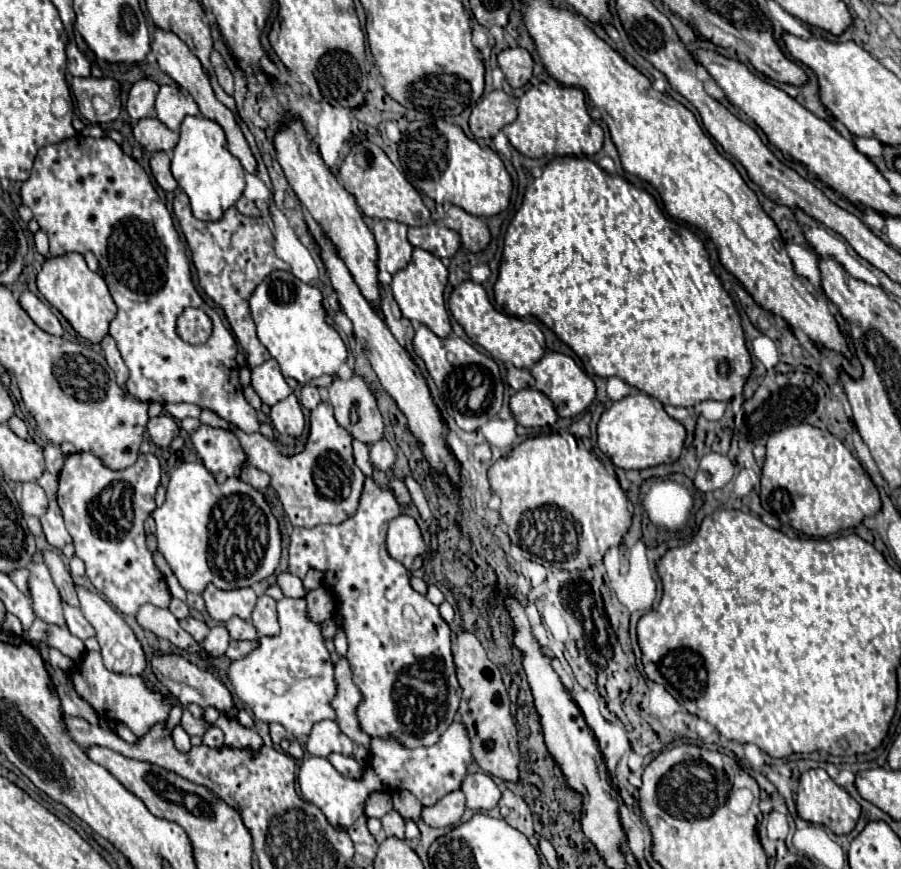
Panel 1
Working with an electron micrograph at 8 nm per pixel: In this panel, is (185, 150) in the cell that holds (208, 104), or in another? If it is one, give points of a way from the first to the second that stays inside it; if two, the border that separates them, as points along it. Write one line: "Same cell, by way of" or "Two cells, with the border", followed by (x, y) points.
Two cells, with the border (200, 115), (213, 120), (213, 122), (217, 122), (223, 128), (229, 152), (241, 161), (246, 173)

